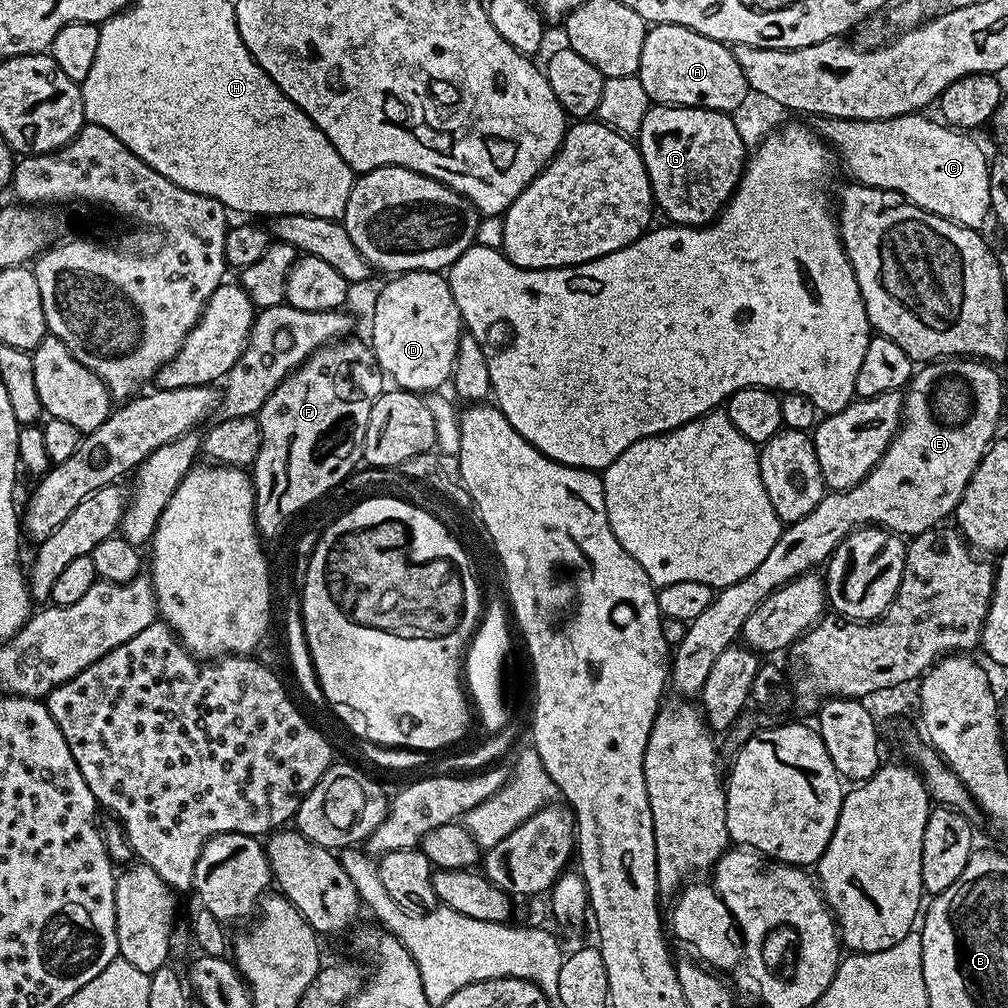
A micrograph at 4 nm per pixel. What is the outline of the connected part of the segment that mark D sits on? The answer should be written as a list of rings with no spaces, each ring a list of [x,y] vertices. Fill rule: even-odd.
[[[401,272],[393,275],[392,280],[380,293],[376,296],[376,305],[372,308],[372,340],[370,339],[370,347],[376,356],[376,365],[380,367],[381,372],[389,381],[392,380],[397,389],[406,392],[415,392],[417,394],[432,394],[449,383],[452,378],[452,368],[456,365],[456,355],[458,354],[458,342],[462,335],[462,321],[460,319],[460,311],[454,302],[454,294],[450,290],[447,279],[440,272]]]

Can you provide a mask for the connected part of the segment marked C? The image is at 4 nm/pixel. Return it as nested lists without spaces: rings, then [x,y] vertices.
[[[924,114],[899,116],[898,118],[886,118],[885,120],[830,120],[824,118],[819,121],[820,128],[818,127],[818,132],[830,145],[833,153],[838,157],[839,163],[843,167],[844,164],[848,167],[848,172],[852,175],[851,179],[853,181],[859,182],[866,187],[882,188],[885,192],[895,194],[897,197],[903,198],[907,203],[916,205],[922,211],[932,212],[934,215],[940,215],[944,219],[953,220],[964,228],[971,228],[973,230],[983,229],[983,224],[986,222],[989,223],[990,220],[989,153],[986,154],[980,149],[979,142],[972,137],[975,135],[965,134],[963,131],[957,130],[941,122],[939,119],[936,120],[927,120]]]

